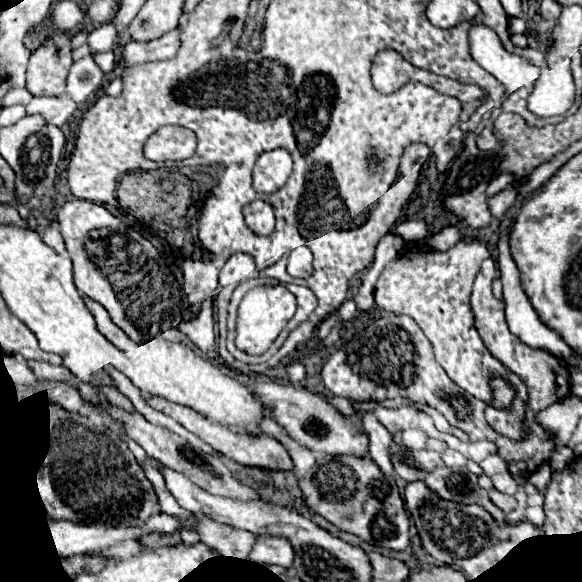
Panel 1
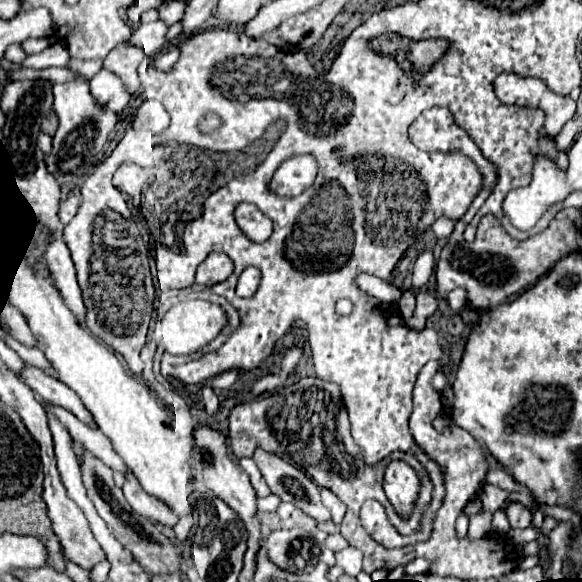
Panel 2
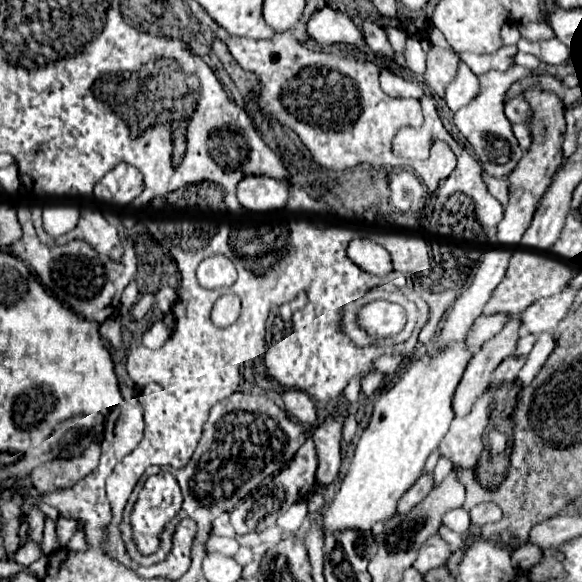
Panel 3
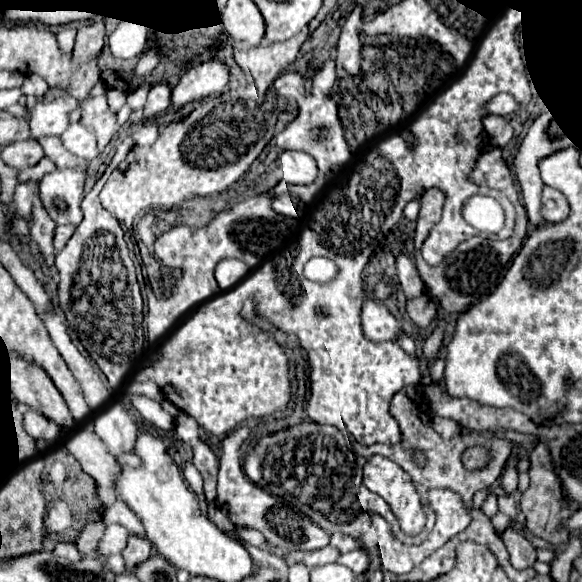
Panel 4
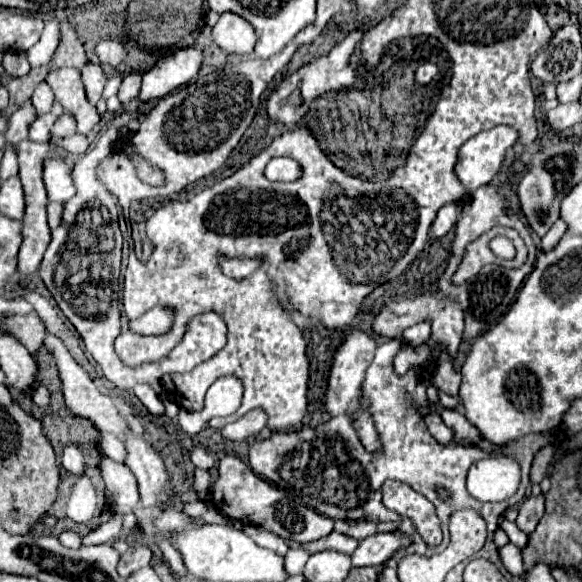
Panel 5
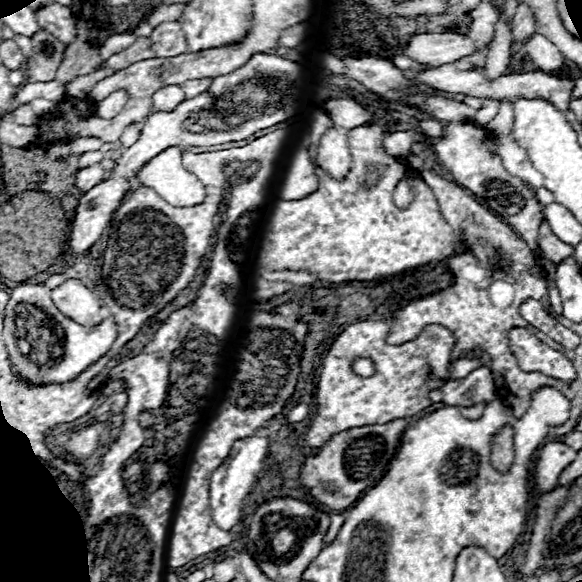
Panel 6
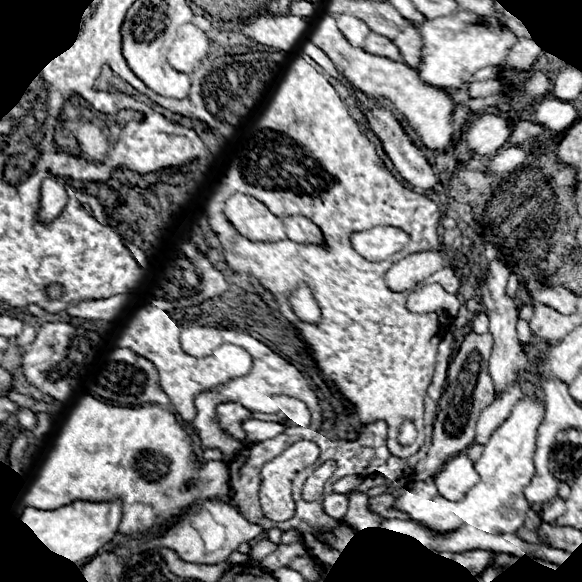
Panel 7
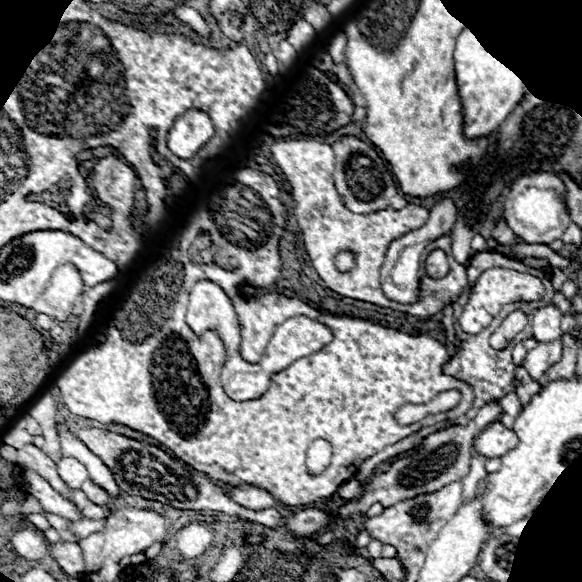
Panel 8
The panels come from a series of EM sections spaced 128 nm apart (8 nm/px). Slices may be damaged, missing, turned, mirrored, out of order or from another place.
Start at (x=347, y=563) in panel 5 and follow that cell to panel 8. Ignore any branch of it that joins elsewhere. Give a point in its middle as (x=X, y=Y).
(x=497, y=440)

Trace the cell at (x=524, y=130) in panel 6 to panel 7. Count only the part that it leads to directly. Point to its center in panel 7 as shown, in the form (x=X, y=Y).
(x=499, y=506)

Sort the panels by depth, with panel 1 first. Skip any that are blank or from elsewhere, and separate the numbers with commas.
1, 2, 3, 4, 5, 6, 7, 8

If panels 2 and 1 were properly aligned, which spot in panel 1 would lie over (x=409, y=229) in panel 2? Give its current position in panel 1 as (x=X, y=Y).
(x=391, y=177)

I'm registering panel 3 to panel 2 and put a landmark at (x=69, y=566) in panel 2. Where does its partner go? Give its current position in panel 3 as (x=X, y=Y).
(x=501, y=533)

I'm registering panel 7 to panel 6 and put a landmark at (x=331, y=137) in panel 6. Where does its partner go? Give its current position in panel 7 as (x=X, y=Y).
(x=422, y=261)

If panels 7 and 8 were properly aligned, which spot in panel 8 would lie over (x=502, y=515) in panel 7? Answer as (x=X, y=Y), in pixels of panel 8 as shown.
(x=547, y=478)

